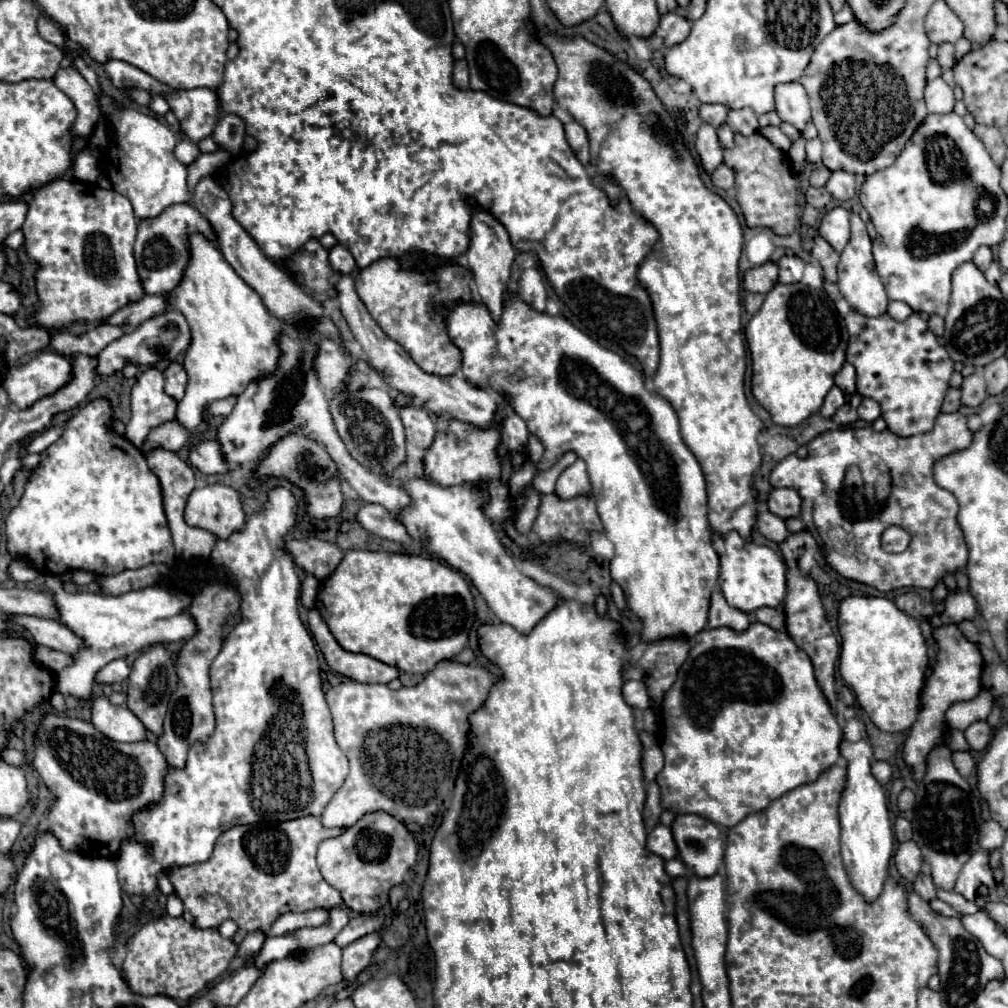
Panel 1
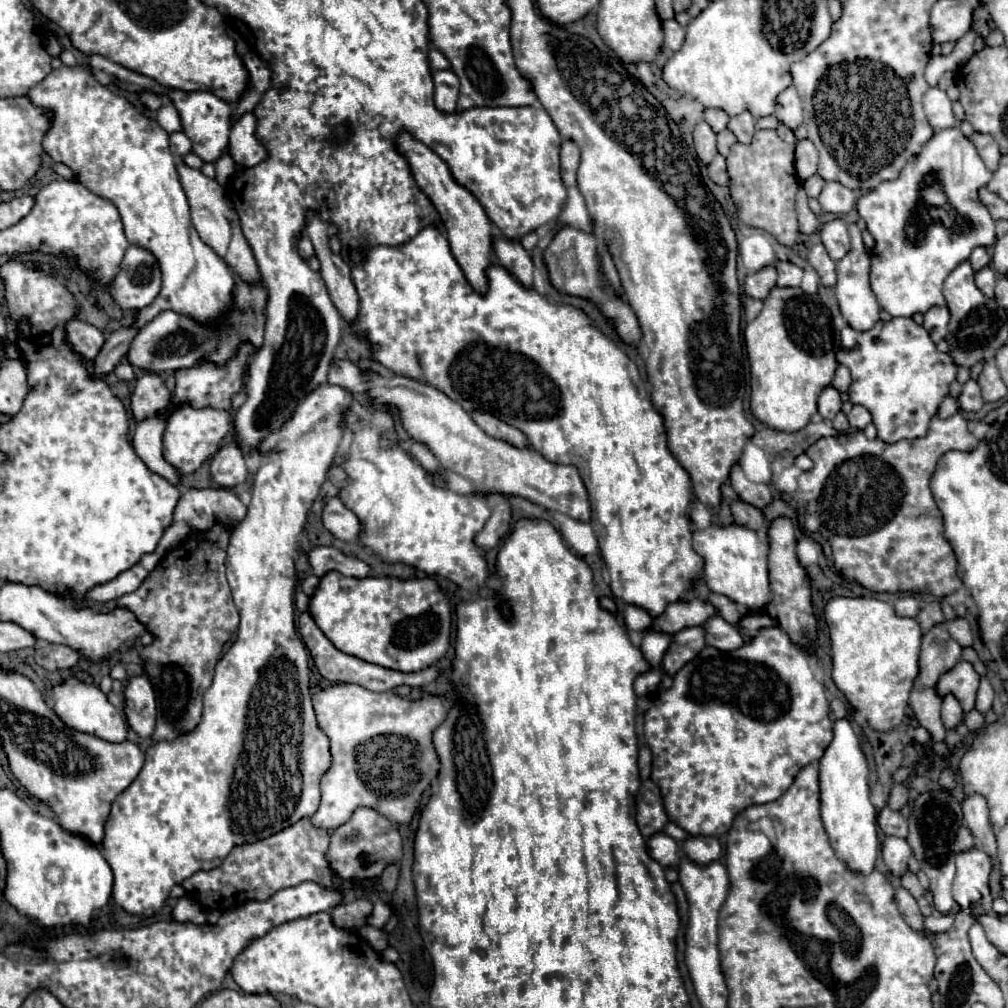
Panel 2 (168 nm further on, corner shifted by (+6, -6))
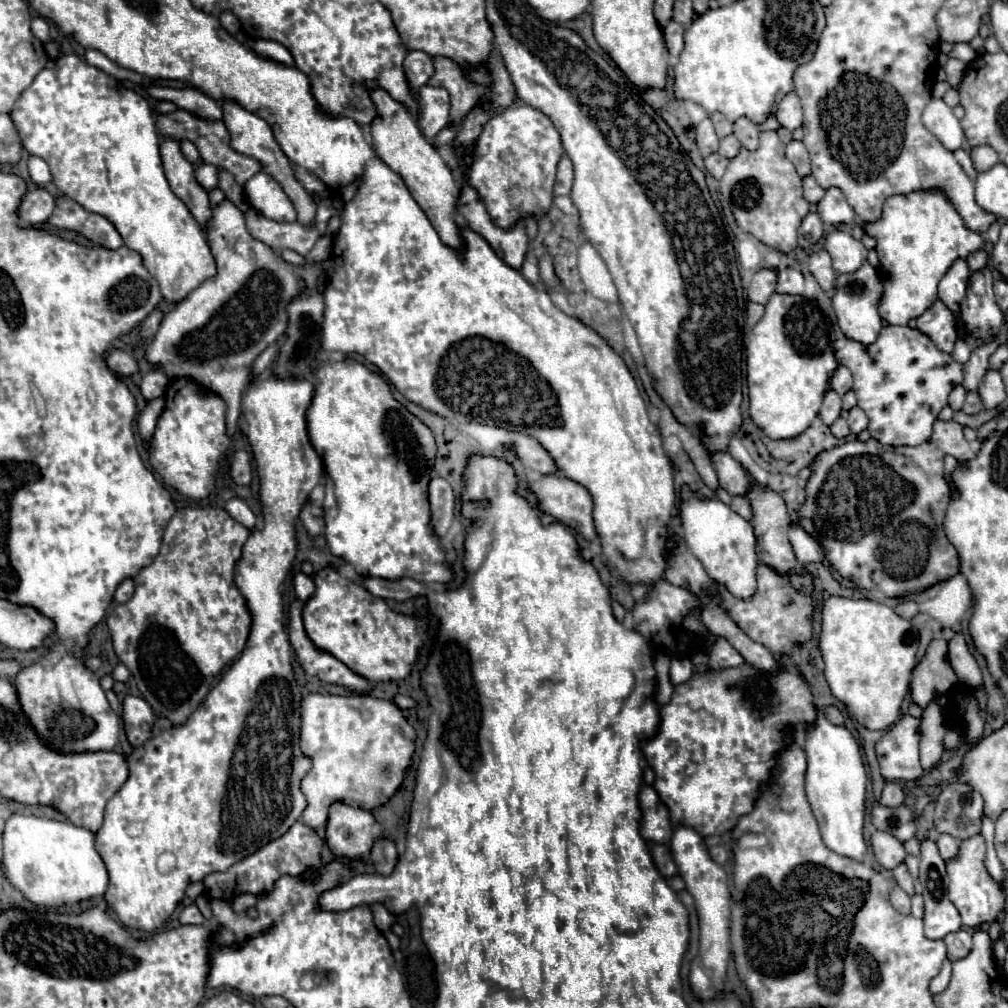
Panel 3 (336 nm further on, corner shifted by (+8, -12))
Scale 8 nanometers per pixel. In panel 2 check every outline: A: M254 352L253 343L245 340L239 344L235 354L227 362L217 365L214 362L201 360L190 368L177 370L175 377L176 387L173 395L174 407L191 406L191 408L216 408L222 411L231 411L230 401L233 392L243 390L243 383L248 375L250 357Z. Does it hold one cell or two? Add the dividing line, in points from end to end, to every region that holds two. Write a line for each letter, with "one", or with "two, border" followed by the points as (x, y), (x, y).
A: one

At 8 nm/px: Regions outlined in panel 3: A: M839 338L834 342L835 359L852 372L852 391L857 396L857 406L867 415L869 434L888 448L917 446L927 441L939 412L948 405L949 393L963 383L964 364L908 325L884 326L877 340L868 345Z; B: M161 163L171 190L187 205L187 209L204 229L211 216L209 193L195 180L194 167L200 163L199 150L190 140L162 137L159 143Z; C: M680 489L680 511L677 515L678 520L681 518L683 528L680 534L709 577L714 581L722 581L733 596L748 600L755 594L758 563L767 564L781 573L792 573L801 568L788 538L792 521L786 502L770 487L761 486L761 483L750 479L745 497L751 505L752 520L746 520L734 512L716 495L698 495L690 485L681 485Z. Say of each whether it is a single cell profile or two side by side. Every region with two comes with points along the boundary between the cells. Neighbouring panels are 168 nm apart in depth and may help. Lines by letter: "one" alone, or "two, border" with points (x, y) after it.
A: one
B: two, border (180, 140), (179, 147), (181, 153), (194, 166)
C: two, border (750, 520), (756, 540), (756, 558), (759, 562)

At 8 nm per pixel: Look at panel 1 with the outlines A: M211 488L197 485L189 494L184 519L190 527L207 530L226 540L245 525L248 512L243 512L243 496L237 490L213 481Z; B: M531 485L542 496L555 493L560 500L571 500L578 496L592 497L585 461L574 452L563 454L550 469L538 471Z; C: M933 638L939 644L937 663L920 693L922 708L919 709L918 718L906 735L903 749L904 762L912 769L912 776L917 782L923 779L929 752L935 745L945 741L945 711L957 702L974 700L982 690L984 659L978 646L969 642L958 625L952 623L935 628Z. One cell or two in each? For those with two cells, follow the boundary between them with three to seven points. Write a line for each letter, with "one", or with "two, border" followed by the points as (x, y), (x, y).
A: one
B: two, border (577, 459), (557, 476), (554, 492)
C: one

